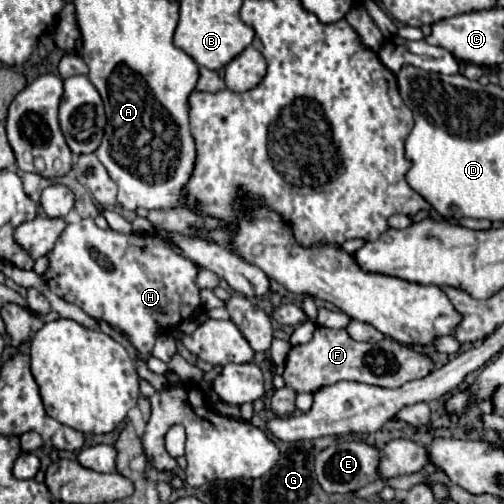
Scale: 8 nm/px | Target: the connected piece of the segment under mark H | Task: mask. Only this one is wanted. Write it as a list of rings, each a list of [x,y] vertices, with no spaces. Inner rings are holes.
[[[84,218],[64,228],[46,258],[48,268],[40,276],[44,284],[62,300],[80,306],[88,316],[120,328],[144,356],[152,352],[158,334],[204,314],[196,284],[198,266],[176,254],[156,234],[120,234],[112,228],[102,230],[92,218]]]

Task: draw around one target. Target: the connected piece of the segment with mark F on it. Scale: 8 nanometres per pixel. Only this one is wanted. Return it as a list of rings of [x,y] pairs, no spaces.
[[[316,328],[314,338],[306,344],[292,346],[286,356],[284,366],[284,386],[278,388],[270,400],[270,408],[276,416],[288,416],[296,412],[296,394],[302,392],[316,392],[324,386],[332,386],[342,380],[354,380],[364,384],[374,384],[382,388],[400,388],[402,384],[424,378],[432,370],[432,360],[410,346],[404,346],[392,338],[368,344],[368,342],[356,342],[348,336],[346,330],[332,330],[332,328]]]

